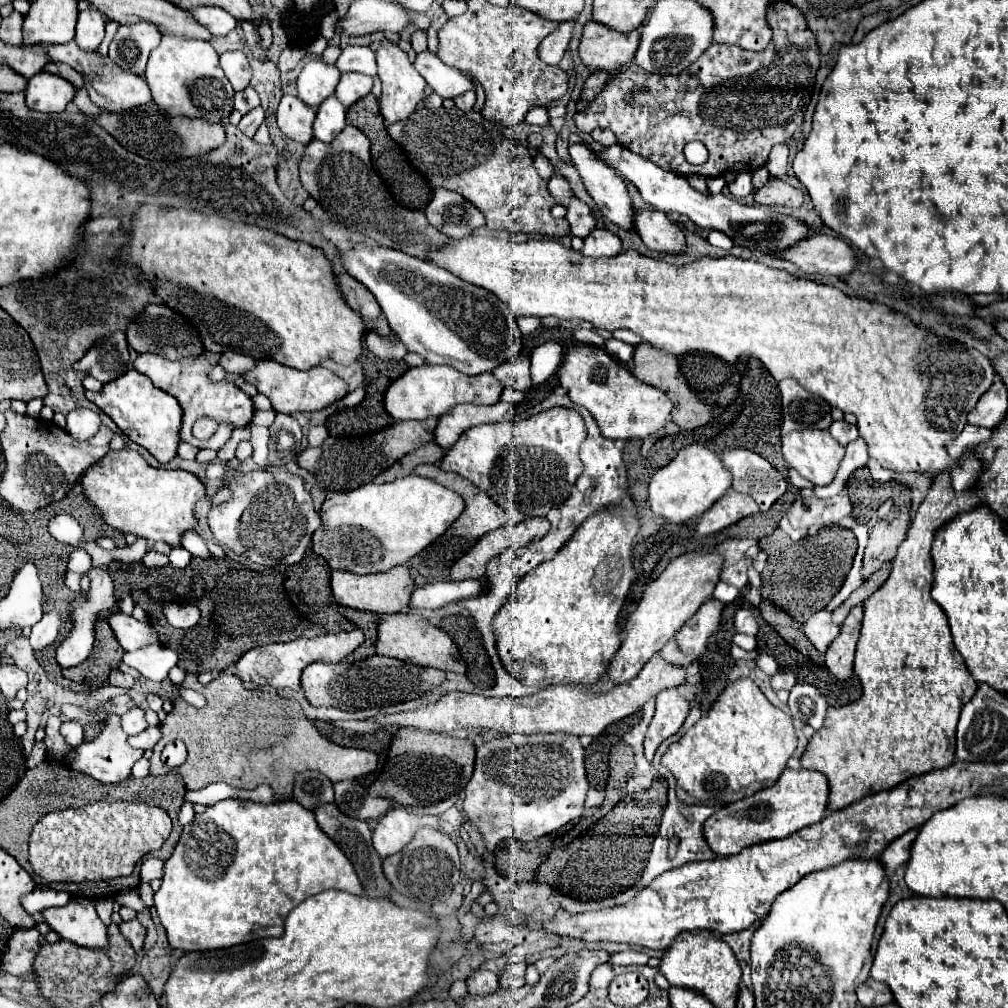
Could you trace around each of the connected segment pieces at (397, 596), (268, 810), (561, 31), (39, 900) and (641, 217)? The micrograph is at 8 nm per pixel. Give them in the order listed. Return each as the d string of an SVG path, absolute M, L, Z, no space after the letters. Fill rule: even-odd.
M397 565L385 573L371 573L371 575L333 571L331 589L333 589L333 597L339 605L347 605L347 607L361 609L361 611L373 611L373 613L399 613L399 611L407 609L415 585L409 575L409 569L405 565Z
M225 799L207 807L205 813L195 815L195 819L183 827L183 839L179 839L173 855L165 861L163 873L161 889L155 893L155 909L167 929L171 947L183 951L225 949L261 937L281 937L285 917L307 897L323 889L341 889L353 895L363 893L351 861L319 829L315 815L297 801L265 805Z
M573 21L559 23L559 27L543 39L543 43L541 43L541 47L539 47L539 55L541 55L541 59L543 59L545 63L555 63L555 65L557 65L557 63L561 61L561 57L563 57L563 55L561 55L561 41L569 37L573 25L575 25Z
M33 889L29 895L25 895L21 899L21 905L27 913L35 915L43 909L49 909L49 907L57 907L57 905L65 905L71 897L65 893L65 891L53 891L53 889Z
M635 209L635 229L651 251L683 255L683 251L687 249L685 233L681 231L681 227L671 223L661 211Z

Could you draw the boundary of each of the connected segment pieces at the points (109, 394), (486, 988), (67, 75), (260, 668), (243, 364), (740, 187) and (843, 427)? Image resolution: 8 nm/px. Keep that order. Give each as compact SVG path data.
M131 369L125 375L105 383L99 393L85 391L87 399L95 403L103 413L107 413L117 427L137 445L145 447L159 463L167 463L177 455L179 445L179 423L181 423L181 407L175 397L151 385L151 381L139 371Z
M473 971L467 977L467 991L469 995L491 995L499 989L499 977L489 971Z
M47 63L47 65L43 67L43 71L53 73L53 75L59 75L59 77L63 77L63 79L69 79L77 89L83 87L83 77L81 77L75 69L71 69L69 65L65 65L65 63Z
M353 629L349 633L335 633L335 635L321 635L315 639L295 639L289 643L269 643L255 649L249 649L237 663L237 675L241 681L251 681L255 685L271 685L275 689L293 689L301 691L301 671L315 661L323 663L337 663L351 651L355 651L363 643L363 631Z
M225 351L221 353L219 361L217 361L227 373L231 375L241 375L249 369L255 367L255 359L249 357L249 355L243 355L243 353L235 353L235 351Z
M739 171L735 181L729 183L729 191L735 195L735 197L747 197L753 193L753 181L751 181L751 173L747 171Z
M835 421L831 427L829 427L829 433L841 443L841 445L847 445L851 441L857 439L857 427L855 425L849 425L845 421Z

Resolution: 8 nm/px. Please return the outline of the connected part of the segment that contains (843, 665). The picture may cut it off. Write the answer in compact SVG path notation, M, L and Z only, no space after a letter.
M857 605L851 609L851 615L841 625L841 633L833 639L833 643L825 653L825 665L837 679L849 679L853 673L853 657L861 621L863 621L863 605Z

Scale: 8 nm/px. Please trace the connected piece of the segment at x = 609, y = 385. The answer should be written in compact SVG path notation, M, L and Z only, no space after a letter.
M575 343L559 365L559 383L567 389L573 403L583 405L597 421L601 435L607 439L645 439L657 433L671 415L673 403L663 391L637 381L627 367L611 359L601 347Z

